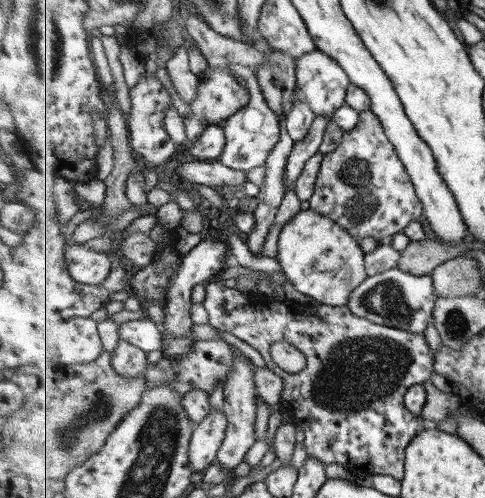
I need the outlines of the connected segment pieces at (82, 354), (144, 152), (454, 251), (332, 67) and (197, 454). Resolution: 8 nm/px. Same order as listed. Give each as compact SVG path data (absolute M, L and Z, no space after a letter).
M75 316L66 320L58 328L58 337L60 366L91 363L104 352L97 322L90 317Z
M145 72L139 81L130 89L131 112L129 112L128 128L130 130L131 146L143 157L147 164L157 166L167 164L173 152L177 152L178 144L167 134L164 128L165 108L172 106L171 94L165 90L156 74Z
M439 239L410 241L407 248L400 252L398 267L414 276L432 276L438 266L465 257L469 251L469 243L450 246Z
M317 48L296 62L297 88L316 115L333 120L333 112L345 104L349 73L329 53Z
M211 409L209 415L195 425L189 456L196 476L202 475L207 467L216 463L219 449L226 438L227 426L229 421L224 409Z

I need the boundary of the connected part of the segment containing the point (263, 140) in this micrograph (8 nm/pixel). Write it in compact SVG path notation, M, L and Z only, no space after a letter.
M229 62L227 67L247 82L249 104L237 111L222 124L226 132L227 144L219 160L235 170L245 171L257 166L264 166L275 145L281 141L281 122L277 112L267 104L258 79L252 69Z

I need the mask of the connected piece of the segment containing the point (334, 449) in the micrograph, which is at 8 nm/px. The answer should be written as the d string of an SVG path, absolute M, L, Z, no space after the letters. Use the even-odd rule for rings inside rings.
M221 280L212 281L208 285L203 304L211 326L229 332L251 345L260 353L266 367L284 380L282 408L290 413L294 424L300 429L309 457L319 457L325 466L331 462L339 463L348 472L357 475L392 476L403 482L407 447L423 432L427 422L407 408L406 394L411 387L429 380L431 374L435 373L436 356L424 335L407 329L391 328L390 325L375 324L357 316L348 305L303 305L291 300L276 302L227 288ZM283 340L305 354L307 367L303 371L297 374L287 372L271 359L271 346Z

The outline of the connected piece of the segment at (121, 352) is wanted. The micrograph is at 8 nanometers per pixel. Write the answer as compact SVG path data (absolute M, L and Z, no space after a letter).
M119 338L117 346L112 352L115 369L125 376L146 374L147 354L139 346L129 343L127 339Z

